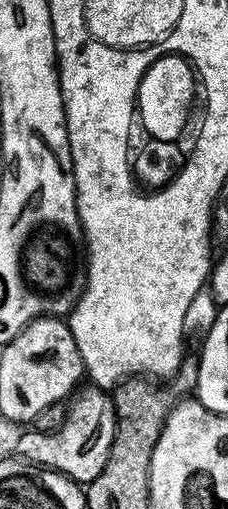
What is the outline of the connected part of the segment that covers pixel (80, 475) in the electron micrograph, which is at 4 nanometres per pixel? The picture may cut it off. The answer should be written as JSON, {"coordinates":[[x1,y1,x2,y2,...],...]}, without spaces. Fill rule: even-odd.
{"coordinates":[[83,387,70,398,63,425,55,432,23,431,18,452,32,465,56,469,73,481,90,483,101,475,115,438,115,403,108,390]]}

